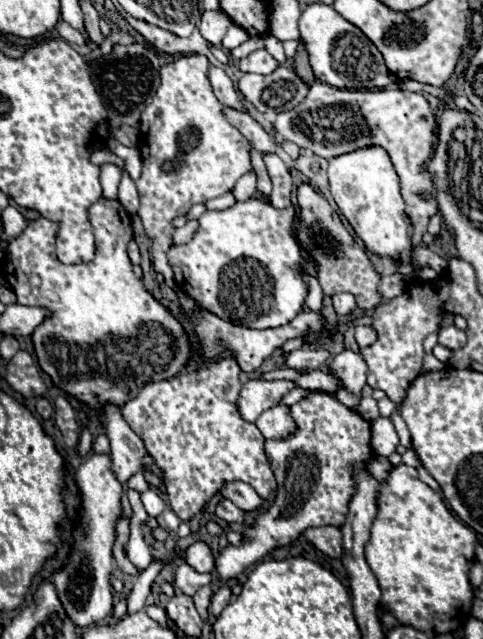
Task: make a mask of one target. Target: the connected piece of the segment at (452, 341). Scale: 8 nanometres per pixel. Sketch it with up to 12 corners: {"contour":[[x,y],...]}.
{"contour":[[454,326],[440,328],[438,344],[458,350],[466,334]]}

